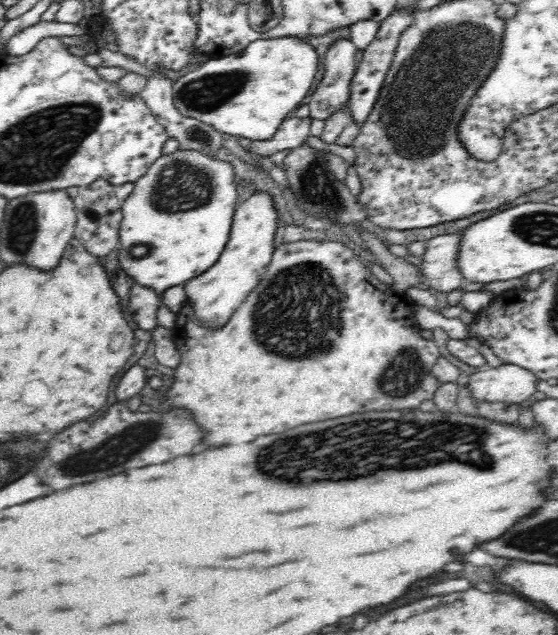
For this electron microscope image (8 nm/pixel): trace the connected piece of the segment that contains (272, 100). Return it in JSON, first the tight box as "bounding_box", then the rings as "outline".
{"bounding_box":[172,34,319,141],"outline":[[[295,34],[252,41],[241,53],[225,57],[211,57],[198,68],[181,76],[172,85],[174,106],[181,115],[211,125],[221,133],[228,133],[245,139],[265,141],[273,139],[279,125],[295,109],[315,83],[319,73],[319,61],[315,49],[297,39]]]}

